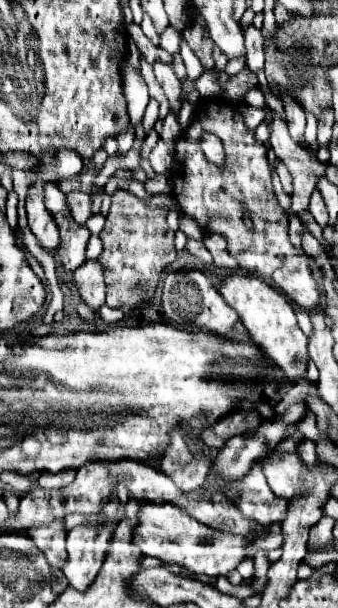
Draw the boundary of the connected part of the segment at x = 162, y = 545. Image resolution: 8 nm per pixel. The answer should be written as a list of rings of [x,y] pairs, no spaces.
[[[145,504],[137,512],[137,524],[133,528],[133,542],[143,556],[153,556],[163,562],[179,564],[191,572],[207,576],[225,576],[239,566],[239,562],[251,552],[255,536],[235,536],[229,532],[213,530],[211,526],[189,516],[185,508],[175,504]]]

